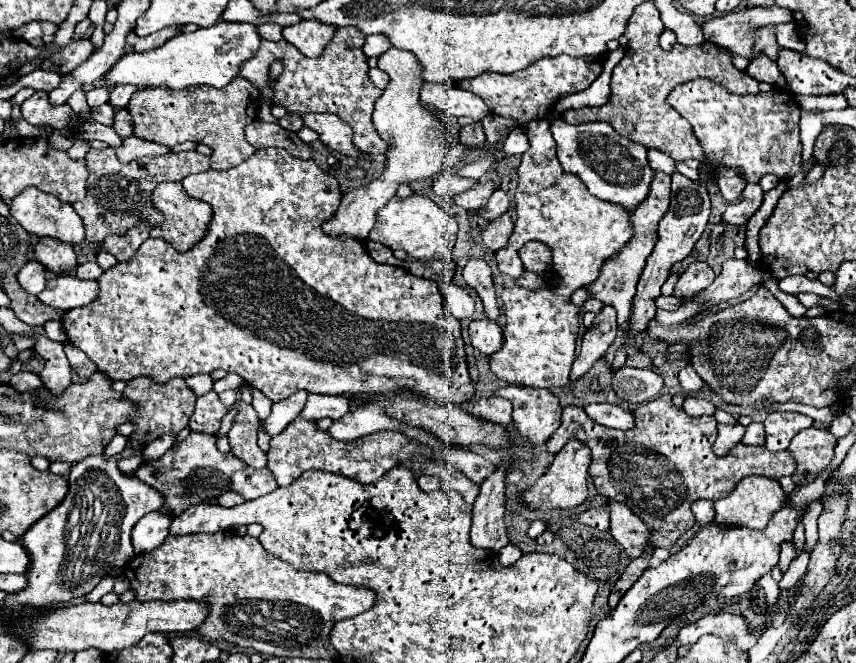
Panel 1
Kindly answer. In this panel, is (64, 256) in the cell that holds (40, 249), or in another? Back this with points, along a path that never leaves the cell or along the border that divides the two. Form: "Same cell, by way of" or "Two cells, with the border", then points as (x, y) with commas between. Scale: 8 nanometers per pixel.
Same cell, by way of (58, 261)

